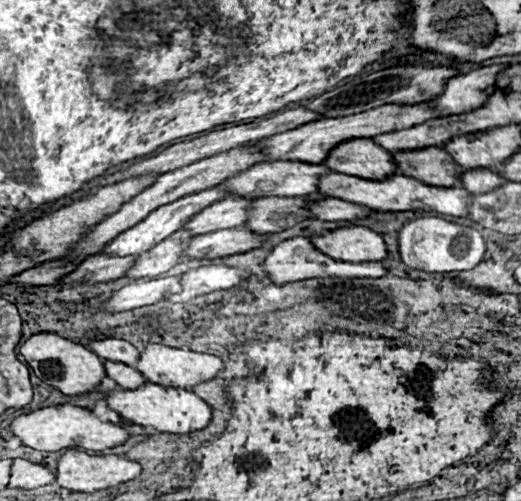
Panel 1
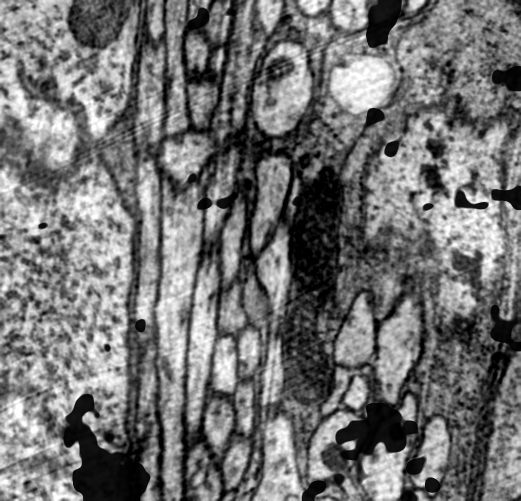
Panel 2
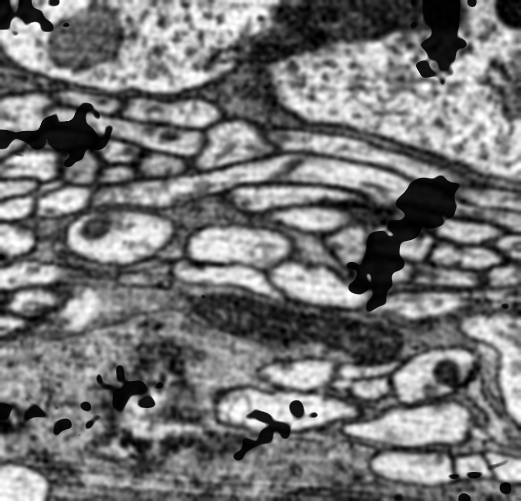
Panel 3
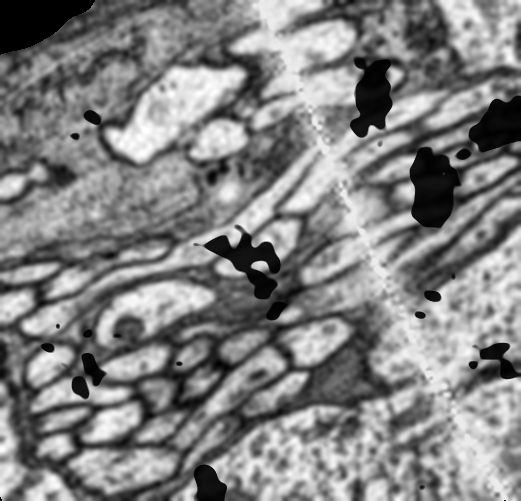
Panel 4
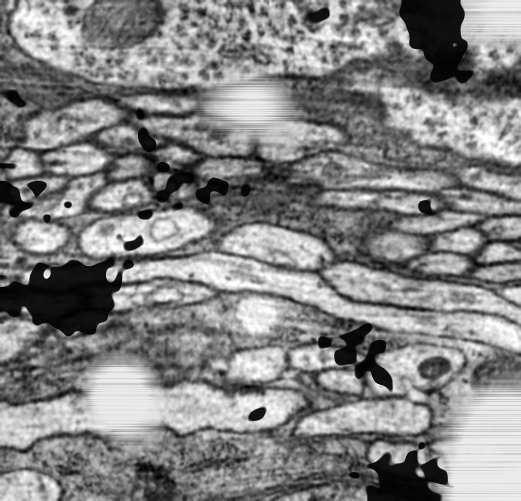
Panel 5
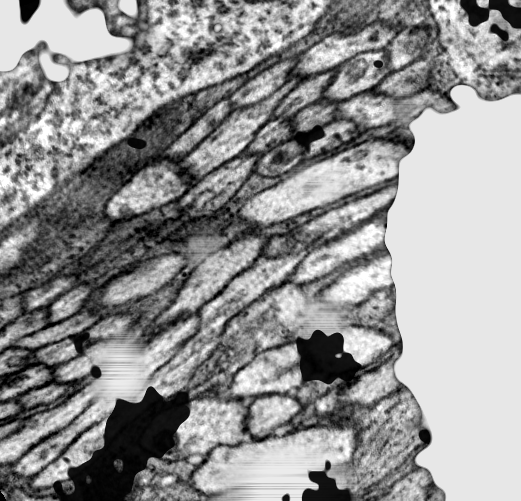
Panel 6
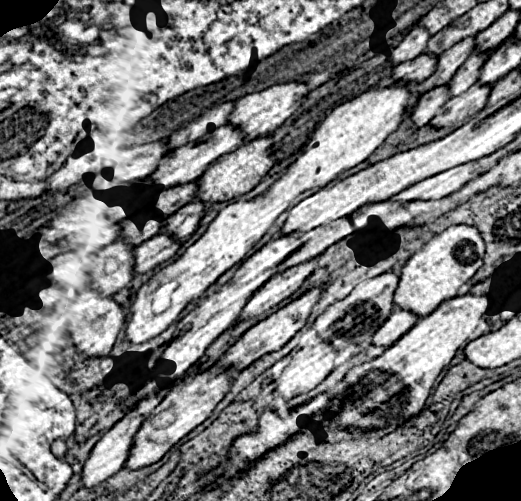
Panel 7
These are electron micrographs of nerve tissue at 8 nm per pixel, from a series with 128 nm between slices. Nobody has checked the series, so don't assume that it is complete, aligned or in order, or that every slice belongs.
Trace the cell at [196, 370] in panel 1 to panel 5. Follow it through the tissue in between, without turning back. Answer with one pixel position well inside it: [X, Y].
[263, 365]

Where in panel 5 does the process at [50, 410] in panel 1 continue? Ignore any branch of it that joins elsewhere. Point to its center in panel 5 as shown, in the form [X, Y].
[396, 417]

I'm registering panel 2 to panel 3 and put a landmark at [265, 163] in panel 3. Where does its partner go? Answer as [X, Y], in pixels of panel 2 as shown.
[185, 231]

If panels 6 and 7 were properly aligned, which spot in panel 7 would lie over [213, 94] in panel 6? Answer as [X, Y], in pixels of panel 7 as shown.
[144, 130]

